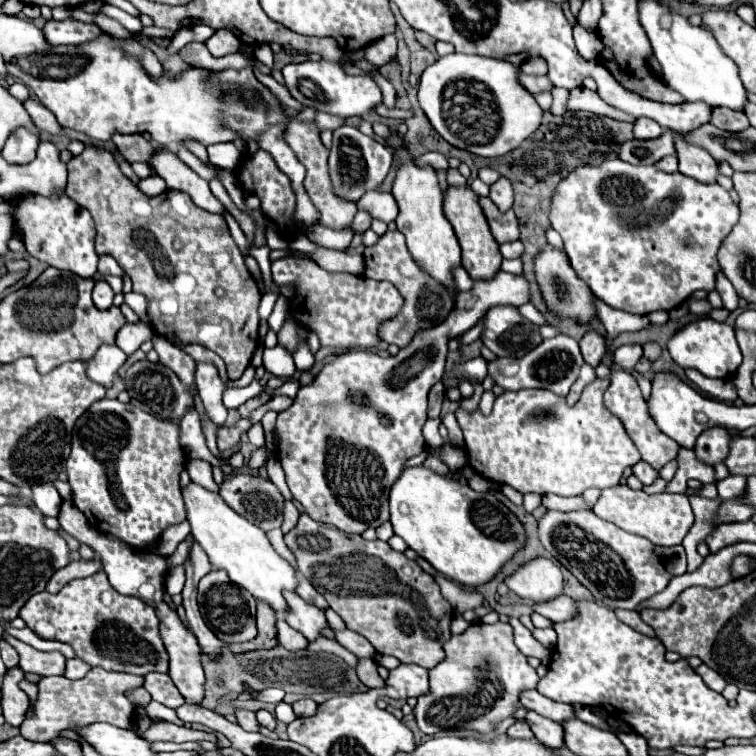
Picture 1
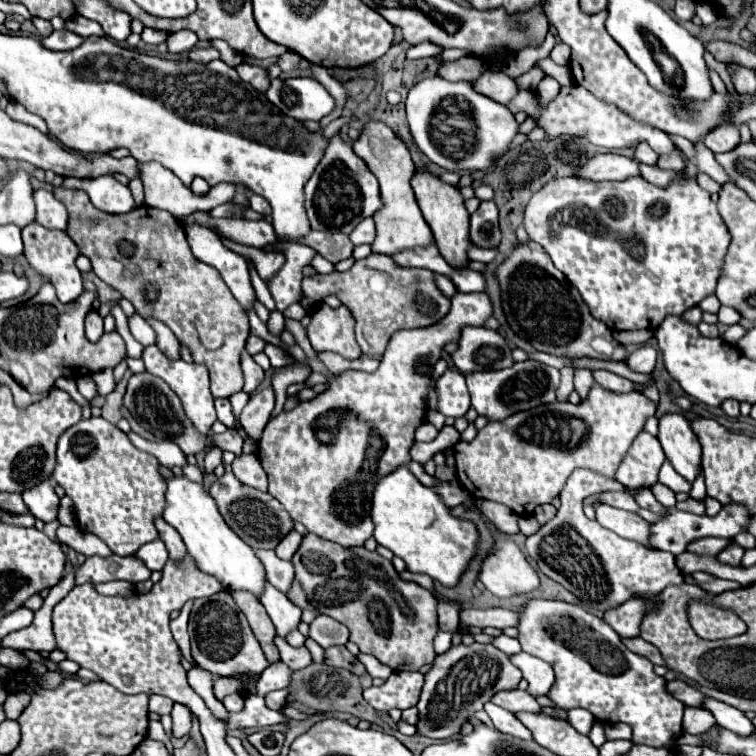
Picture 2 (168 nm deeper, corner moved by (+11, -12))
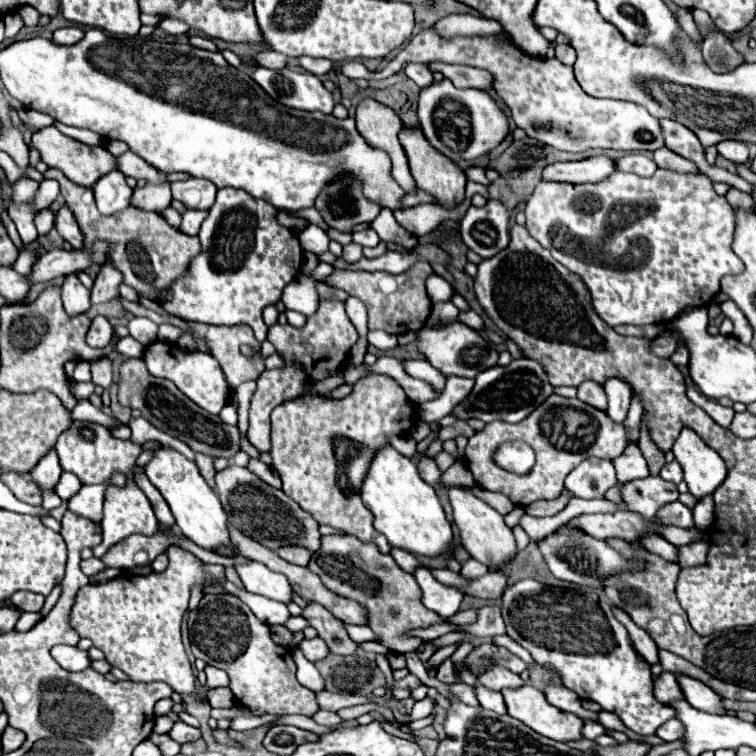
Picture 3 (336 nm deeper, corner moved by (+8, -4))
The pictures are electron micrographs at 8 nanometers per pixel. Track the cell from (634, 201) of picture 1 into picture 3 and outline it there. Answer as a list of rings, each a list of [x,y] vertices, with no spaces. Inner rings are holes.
[[[658,168],[656,174],[650,178],[640,178],[636,174],[626,174],[626,172],[614,172],[594,184],[576,184],[574,186],[574,184],[560,184],[560,182],[540,182],[534,188],[534,194],[530,196],[530,200],[526,204],[526,228],[528,228],[530,236],[536,238],[546,250],[550,250],[550,254],[560,264],[564,264],[568,270],[572,270],[586,282],[596,314],[612,328],[618,324],[634,324],[634,326],[668,324],[686,308],[706,308],[714,300],[714,296],[720,292],[722,276],[744,270],[742,260],[736,258],[730,248],[732,240],[734,240],[734,210],[726,202],[724,196],[718,196],[714,192],[712,180],[704,174],[692,176],[692,174],[678,174],[672,170]]]

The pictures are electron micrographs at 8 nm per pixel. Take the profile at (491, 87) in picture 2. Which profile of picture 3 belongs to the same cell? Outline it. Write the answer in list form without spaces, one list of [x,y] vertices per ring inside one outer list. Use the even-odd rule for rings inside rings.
[[[432,62],[428,66],[432,72],[440,72],[444,78],[448,78],[456,88],[476,88],[492,94],[492,76],[488,76],[488,72],[480,68],[456,66],[456,64],[444,64],[444,62]]]

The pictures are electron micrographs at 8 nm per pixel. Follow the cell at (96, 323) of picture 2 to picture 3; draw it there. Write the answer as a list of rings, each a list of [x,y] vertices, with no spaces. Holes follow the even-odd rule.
[[[96,316],[92,320],[92,326],[90,326],[88,336],[86,336],[88,346],[92,346],[92,348],[106,348],[110,340],[112,340],[112,326],[110,326],[110,322],[104,316]]]

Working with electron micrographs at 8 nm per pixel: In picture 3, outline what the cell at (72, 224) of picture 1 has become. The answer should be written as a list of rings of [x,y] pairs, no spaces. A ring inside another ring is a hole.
[[[66,276],[62,286],[62,300],[64,308],[70,316],[78,316],[90,310],[90,290],[80,284],[76,276]]]

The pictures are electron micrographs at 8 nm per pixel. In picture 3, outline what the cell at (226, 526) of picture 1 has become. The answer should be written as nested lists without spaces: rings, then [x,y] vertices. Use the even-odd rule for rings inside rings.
[[[160,446],[158,450],[154,450],[150,462],[144,466],[144,472],[146,472],[148,480],[160,490],[160,494],[168,502],[168,506],[174,514],[176,526],[180,528],[180,532],[186,538],[190,538],[194,544],[198,544],[204,550],[214,550],[214,546],[222,546],[222,544],[230,542],[228,526],[226,526],[228,518],[222,510],[222,504],[220,504],[216,492],[200,476],[194,462],[190,462],[186,456],[182,456],[174,448]]]

